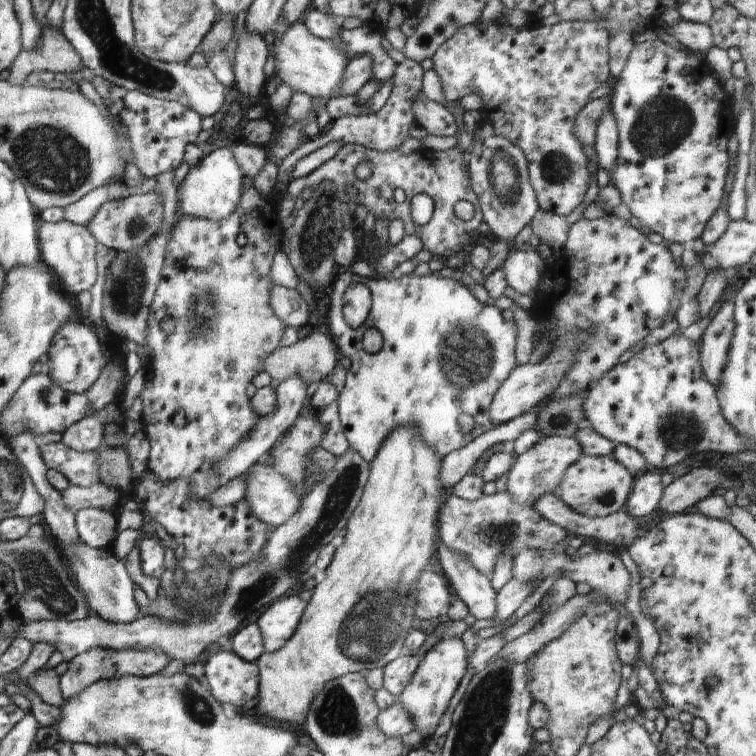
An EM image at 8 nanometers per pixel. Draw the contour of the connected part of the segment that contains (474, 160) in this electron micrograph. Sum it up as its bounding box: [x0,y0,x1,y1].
[467,134,540,244]

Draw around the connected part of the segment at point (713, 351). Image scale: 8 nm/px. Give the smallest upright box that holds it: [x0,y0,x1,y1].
[699,301,734,387]

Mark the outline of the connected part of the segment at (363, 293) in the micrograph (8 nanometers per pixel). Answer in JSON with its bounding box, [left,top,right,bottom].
[342,282,372,330]

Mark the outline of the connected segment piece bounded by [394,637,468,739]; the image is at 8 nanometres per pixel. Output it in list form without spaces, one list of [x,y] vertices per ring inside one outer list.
[[[459,637],[440,639],[424,657],[421,657],[418,668],[412,675],[410,684],[404,688],[404,692],[394,697],[395,704],[404,707],[413,718],[415,730],[418,730],[424,739],[430,738],[438,728],[467,668],[468,657],[462,639]]]

